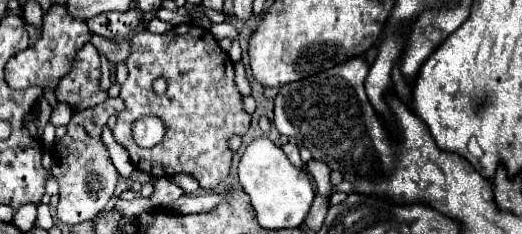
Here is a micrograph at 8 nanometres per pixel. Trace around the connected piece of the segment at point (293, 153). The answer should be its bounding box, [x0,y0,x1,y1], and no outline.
[283,143,305,169]

